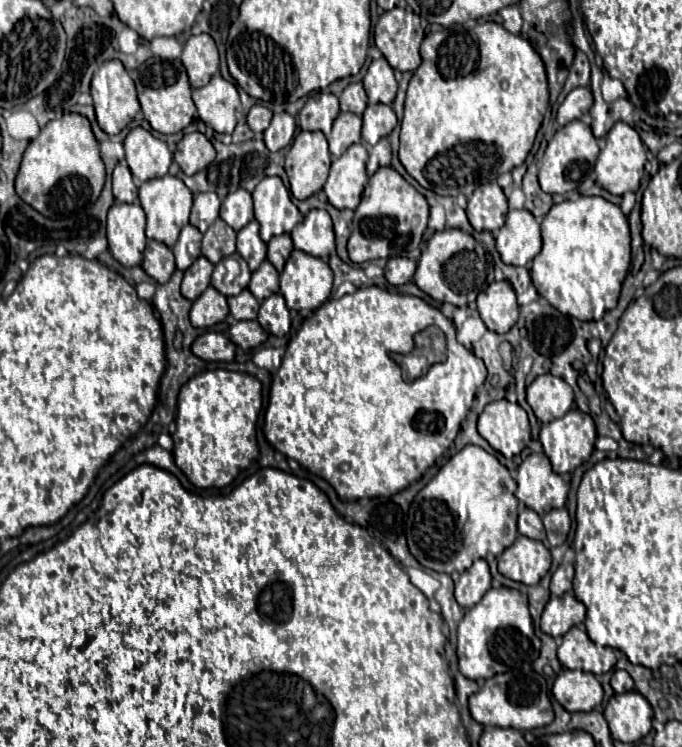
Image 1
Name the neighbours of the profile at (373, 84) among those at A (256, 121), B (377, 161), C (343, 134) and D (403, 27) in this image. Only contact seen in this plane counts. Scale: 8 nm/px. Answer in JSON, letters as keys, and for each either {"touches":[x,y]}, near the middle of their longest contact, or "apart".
{"A":"apart","B":"apart","C":"apart","D":{"touches":[389,64]}}

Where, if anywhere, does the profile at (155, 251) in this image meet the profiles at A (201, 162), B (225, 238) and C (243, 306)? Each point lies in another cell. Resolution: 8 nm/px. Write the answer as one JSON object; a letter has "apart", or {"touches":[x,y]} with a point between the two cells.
{"A":"apart","B":"apart","C":"apart"}

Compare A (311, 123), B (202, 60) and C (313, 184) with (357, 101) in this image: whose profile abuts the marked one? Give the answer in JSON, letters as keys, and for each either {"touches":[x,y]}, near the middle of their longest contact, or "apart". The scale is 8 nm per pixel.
{"A":{"touches":[339,104]},"B":"apart","C":"apart"}

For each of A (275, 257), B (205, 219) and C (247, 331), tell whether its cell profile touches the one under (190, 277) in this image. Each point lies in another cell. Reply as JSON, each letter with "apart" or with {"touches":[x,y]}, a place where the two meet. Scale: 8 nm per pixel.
{"A":"apart","B":"apart","C":"apart"}

